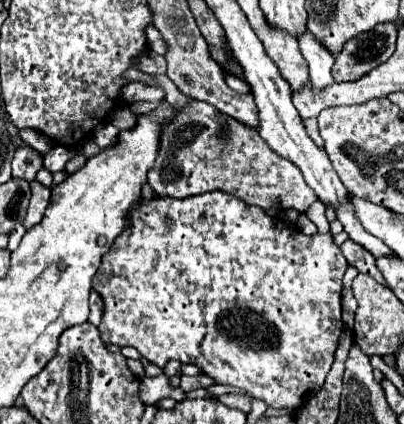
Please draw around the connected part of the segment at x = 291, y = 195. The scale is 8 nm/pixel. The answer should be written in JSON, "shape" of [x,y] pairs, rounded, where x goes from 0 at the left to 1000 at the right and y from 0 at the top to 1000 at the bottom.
{"shape":[[[381,177],[381,191],[411,219],[411,233],[421,233],[421,248],[436,248],[446,257],[441,281],[431,281],[401,309],[396,366],[391,366],[381,399],[366,408],[366,436],[386,450],[391,465],[446,465],[450,469],[460,460],[470,465],[470,460],[490,460],[510,450],[554,450],[609,474],[614,483],[634,483],[649,493],[683,488],[693,498],[733,493],[743,498],[743,505],[757,502],[772,479],[787,472],[777,450],[757,441],[757,427],[748,422],[748,408],[738,403],[738,394],[728,394],[728,384],[668,356],[668,347],[639,318],[639,309],[629,309],[629,300],[609,300],[604,290],[589,290],[584,281],[569,281],[564,271],[530,262],[520,243],[460,233],[460,224],[450,224],[441,205],[421,196],[416,177]]]}

